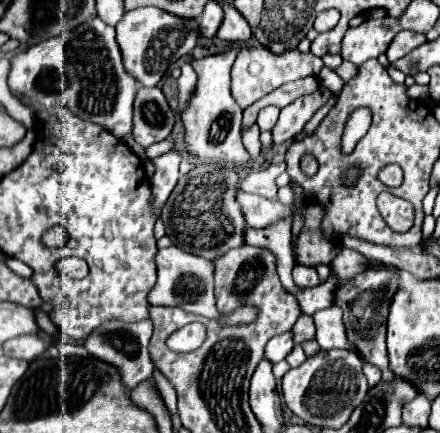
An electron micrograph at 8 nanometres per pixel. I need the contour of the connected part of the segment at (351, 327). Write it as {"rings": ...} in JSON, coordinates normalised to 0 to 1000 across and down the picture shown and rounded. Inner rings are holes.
{"rings":[[[886,626],[864,630],[818,630],[795,649],[777,649],[764,677],[764,704],[782,714],[782,751],[795,792],[818,811],[818,820],[868,852],[873,875],[891,875],[895,861],[882,852],[882,824],[873,806],[873,751],[882,732],[882,704],[900,677],[900,635]]]}

